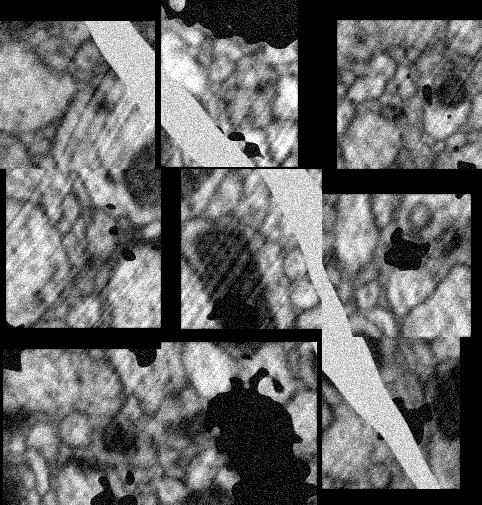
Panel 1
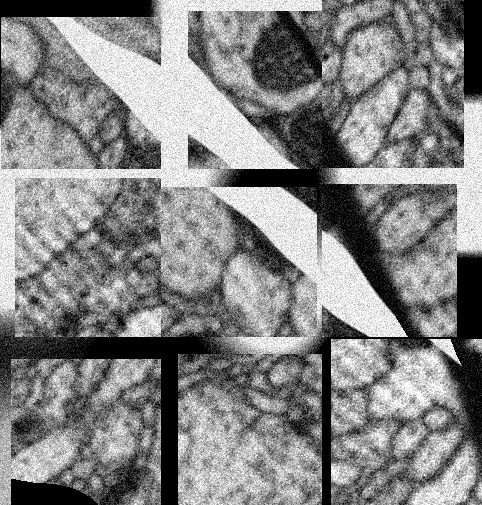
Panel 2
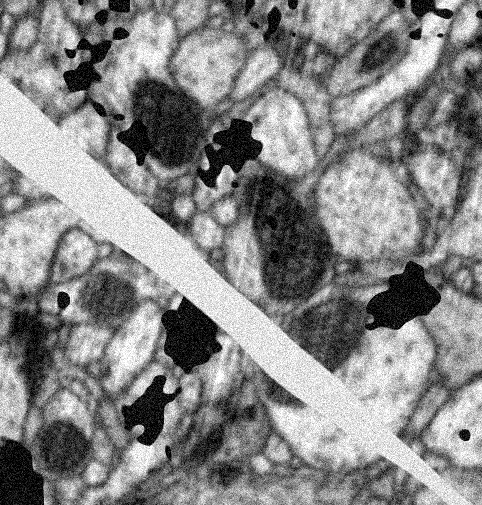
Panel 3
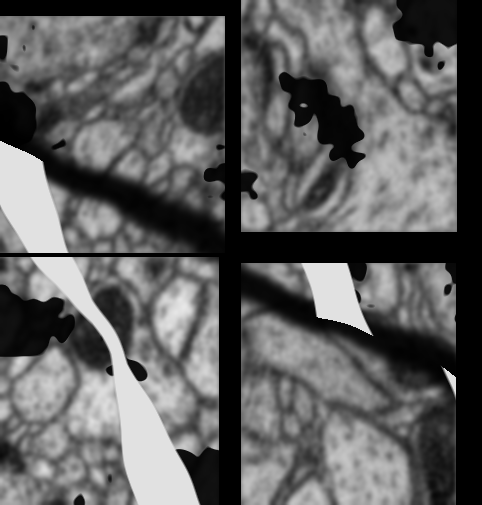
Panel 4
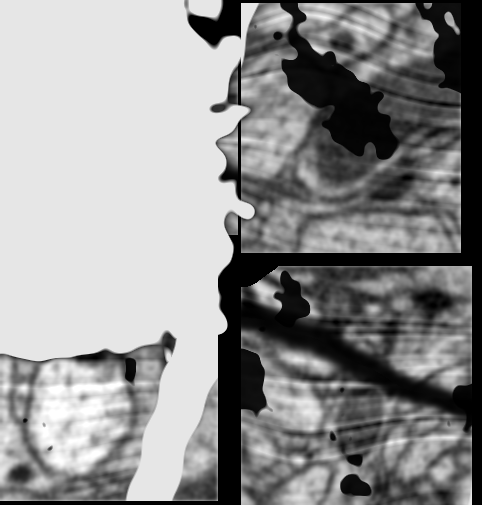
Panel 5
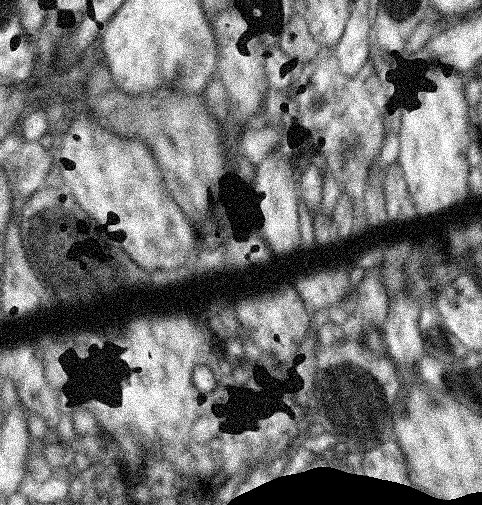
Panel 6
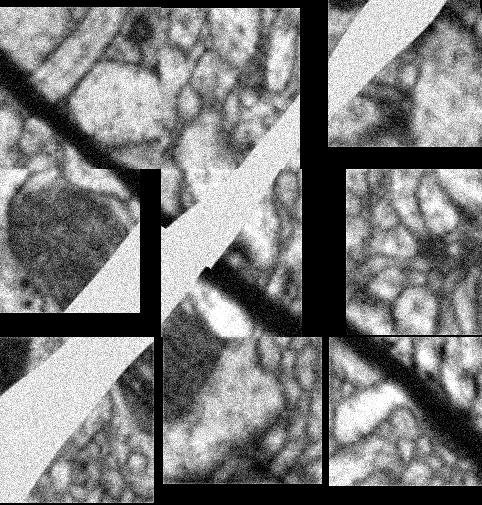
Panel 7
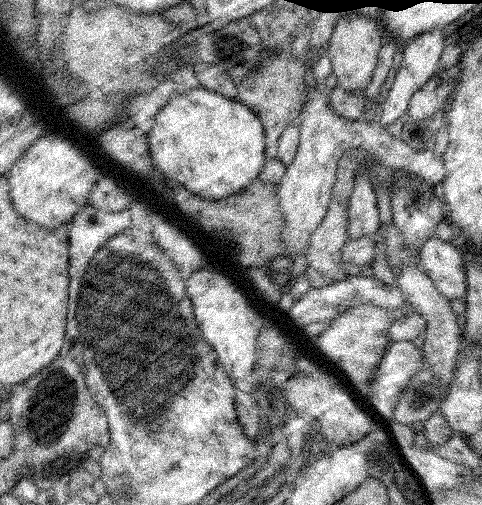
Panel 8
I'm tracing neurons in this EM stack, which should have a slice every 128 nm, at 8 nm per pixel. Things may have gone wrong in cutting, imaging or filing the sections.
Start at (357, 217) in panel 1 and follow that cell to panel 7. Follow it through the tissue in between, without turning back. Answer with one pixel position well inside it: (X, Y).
(282, 46)

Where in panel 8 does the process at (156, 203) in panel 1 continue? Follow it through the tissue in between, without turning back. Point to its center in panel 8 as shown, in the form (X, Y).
(219, 147)

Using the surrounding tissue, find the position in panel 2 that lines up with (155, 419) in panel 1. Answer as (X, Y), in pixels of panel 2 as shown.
(192, 330)

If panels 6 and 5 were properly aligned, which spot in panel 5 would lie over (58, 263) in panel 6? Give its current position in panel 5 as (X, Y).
(360, 161)

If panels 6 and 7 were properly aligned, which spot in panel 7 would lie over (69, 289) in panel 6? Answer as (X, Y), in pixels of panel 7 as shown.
(64, 266)

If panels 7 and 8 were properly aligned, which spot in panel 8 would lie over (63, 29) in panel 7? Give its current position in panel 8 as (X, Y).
(140, 42)

